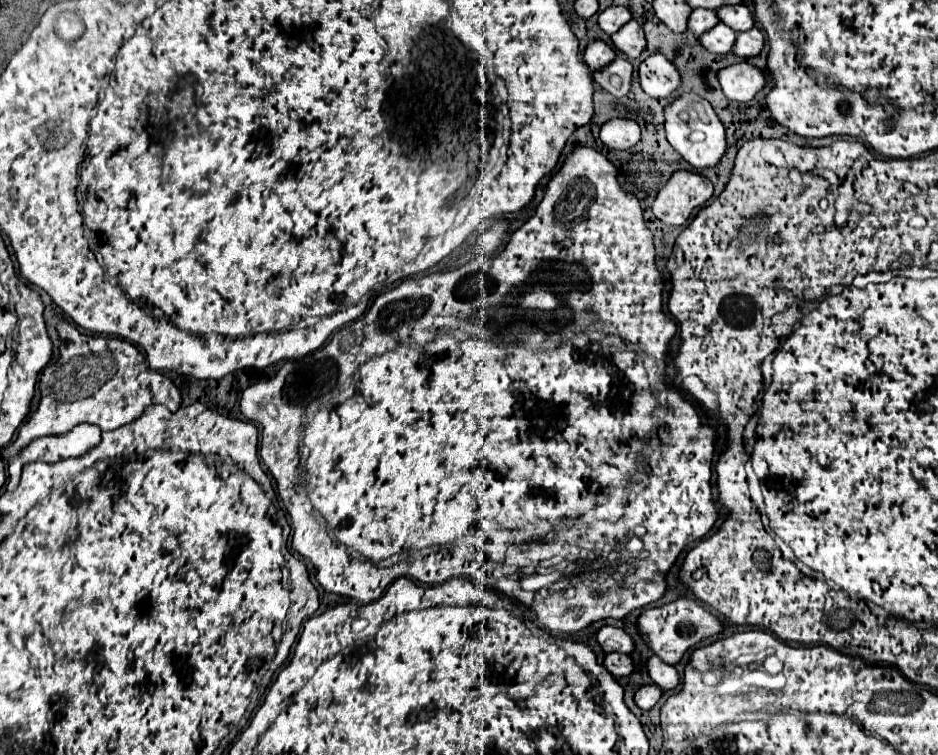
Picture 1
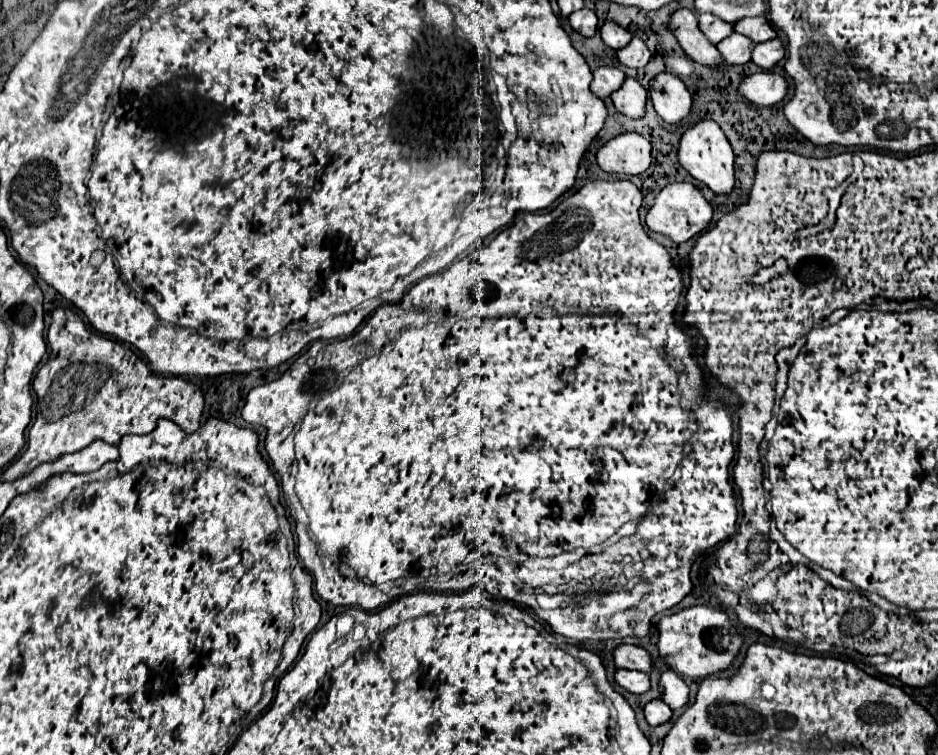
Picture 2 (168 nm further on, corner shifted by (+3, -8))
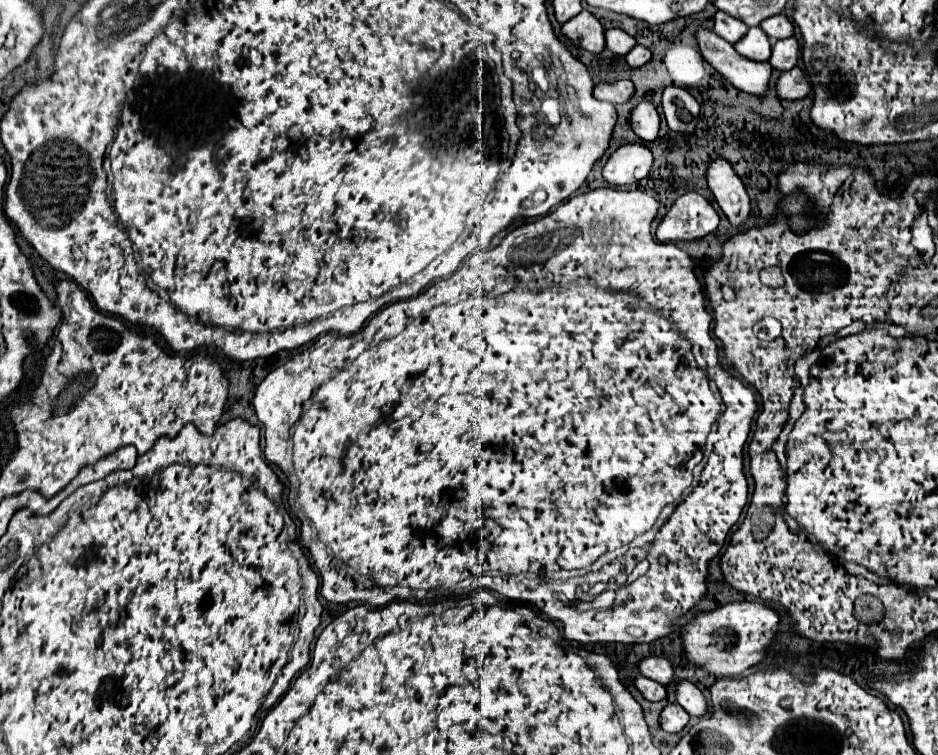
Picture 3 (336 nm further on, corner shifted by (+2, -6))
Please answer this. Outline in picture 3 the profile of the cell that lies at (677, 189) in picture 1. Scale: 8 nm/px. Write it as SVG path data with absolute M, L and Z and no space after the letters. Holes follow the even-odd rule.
M687 192L661 218L655 236L659 242L691 242L715 232L717 226L719 214L709 200L697 192Z

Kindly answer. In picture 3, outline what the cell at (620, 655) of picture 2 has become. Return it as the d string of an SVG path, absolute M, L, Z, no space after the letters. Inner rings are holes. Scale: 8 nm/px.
M659 656L643 658L637 668L643 676L647 676L659 684L669 684L673 678L673 668L671 668L671 662L667 658L659 658Z

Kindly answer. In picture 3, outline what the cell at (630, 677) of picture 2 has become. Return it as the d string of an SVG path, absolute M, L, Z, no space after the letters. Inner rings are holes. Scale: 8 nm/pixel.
M637 676L637 678L635 678L635 688L637 688L647 700L651 700L651 702L657 702L657 700L665 698L665 686L661 686L661 684L657 684L655 680L649 680L649 678L645 678L645 676Z

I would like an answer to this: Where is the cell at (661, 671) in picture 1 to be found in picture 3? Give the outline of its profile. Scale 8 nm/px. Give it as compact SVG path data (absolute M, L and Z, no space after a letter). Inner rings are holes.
M677 680L675 702L689 712L689 716L703 716L707 712L707 702L701 690L689 680Z

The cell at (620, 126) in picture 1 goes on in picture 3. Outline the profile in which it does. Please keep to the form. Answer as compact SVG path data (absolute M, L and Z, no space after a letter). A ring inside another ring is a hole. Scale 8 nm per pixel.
M645 144L619 146L603 166L603 178L611 186L627 186L645 178L653 168L653 154Z

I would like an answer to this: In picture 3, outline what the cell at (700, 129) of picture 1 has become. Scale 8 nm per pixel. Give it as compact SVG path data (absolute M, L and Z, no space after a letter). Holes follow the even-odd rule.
M721 156L711 158L707 164L707 184L719 208L725 212L733 226L739 226L749 216L749 196L733 164Z

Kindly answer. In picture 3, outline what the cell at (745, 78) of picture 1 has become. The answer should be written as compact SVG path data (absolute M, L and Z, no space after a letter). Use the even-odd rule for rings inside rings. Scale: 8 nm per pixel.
M791 68L787 72L781 72L775 82L777 98L779 100L799 100L809 92L809 82L803 76L801 68Z

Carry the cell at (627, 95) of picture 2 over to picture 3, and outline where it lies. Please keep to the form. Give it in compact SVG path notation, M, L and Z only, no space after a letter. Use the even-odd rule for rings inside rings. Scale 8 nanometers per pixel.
M643 98L631 110L631 128L643 142L651 142L651 140L657 138L657 134L659 134L659 114L647 98Z

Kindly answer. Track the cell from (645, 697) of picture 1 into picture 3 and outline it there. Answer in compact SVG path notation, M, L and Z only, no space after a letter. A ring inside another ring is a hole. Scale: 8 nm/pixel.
M667 704L659 716L659 724L665 732L681 732L689 722L689 714L679 704Z

